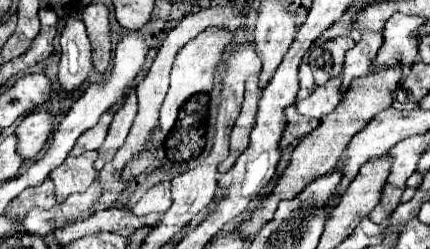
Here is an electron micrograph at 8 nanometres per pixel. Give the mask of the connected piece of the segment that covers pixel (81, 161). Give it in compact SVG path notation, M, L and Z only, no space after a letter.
M90 150L88 154L80 154L80 156L70 154L64 160L64 164L52 170L50 178L56 186L58 202L64 202L74 192L84 192L94 182L94 178L98 176L98 172L92 166L96 158L98 158L96 150Z

